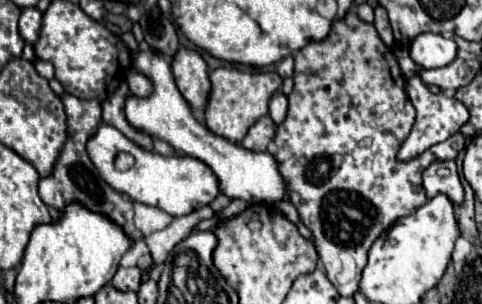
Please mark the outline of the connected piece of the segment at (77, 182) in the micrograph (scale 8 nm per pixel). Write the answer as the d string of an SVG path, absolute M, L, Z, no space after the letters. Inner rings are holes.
M61 98L67 112L67 142L53 166L53 172L49 176L43 176L39 180L39 196L47 206L53 206L57 210L65 208L69 202L79 200L89 210L107 214L113 222L117 222L131 240L139 240L141 232L133 224L133 204L113 190L101 176L95 164L91 162L87 154L87 142L97 132L97 126L101 124L101 102L97 100L79 100L79 98Z

